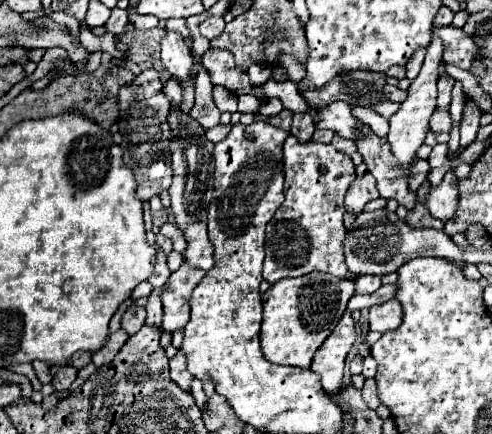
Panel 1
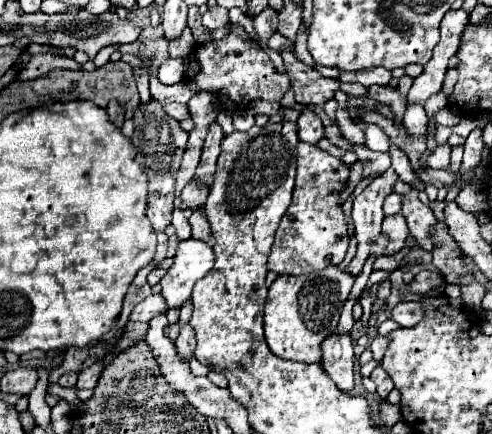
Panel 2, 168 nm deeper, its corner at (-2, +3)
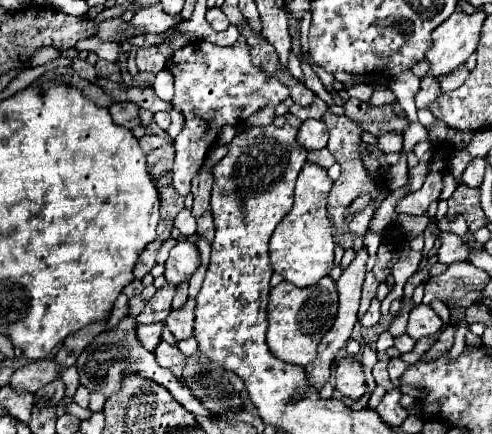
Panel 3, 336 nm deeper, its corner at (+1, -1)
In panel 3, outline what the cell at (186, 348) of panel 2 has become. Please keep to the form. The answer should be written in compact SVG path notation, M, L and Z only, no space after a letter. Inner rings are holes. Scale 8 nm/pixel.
M189 298L179 310L173 310L165 324L171 330L171 334L175 336L175 340L185 340L193 334L193 318L195 318L195 298Z

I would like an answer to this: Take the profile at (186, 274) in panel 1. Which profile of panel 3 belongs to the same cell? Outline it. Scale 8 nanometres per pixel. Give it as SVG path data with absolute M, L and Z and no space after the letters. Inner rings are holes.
M179 242L169 252L169 260L165 264L165 278L167 282L179 286L183 280L189 280L197 268L199 268L197 246L191 242Z

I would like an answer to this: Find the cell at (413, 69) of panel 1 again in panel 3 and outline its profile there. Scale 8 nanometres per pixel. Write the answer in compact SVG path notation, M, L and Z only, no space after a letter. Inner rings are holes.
M375 90L369 104L371 106L383 106L383 104L393 104L395 102L395 94L391 90Z

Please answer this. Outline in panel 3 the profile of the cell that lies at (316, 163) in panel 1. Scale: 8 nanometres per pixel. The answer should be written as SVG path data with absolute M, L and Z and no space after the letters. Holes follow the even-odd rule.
M307 162L297 178L295 204L291 212L275 228L269 242L273 270L299 288L317 284L333 270L333 224L327 218L327 194L331 190L331 184L333 180L327 176L327 170Z

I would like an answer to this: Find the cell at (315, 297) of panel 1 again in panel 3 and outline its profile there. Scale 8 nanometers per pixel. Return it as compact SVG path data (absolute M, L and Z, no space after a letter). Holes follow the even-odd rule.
M329 276L319 280L311 288L299 288L287 280L277 284L269 296L269 330L267 330L267 344L269 350L283 362L307 366L317 352L317 346L325 332L331 330L331 324L337 314L337 288Z

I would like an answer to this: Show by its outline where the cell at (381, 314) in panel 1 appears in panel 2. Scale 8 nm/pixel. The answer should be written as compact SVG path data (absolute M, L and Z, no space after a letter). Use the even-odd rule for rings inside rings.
M402 300L390 310L388 318L398 322L400 326L414 326L422 320L422 306L416 300Z

